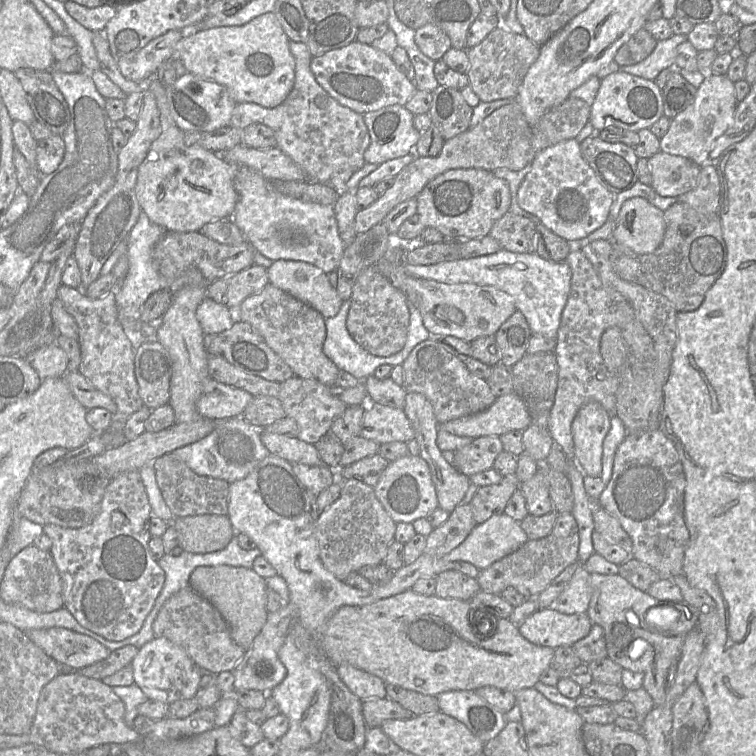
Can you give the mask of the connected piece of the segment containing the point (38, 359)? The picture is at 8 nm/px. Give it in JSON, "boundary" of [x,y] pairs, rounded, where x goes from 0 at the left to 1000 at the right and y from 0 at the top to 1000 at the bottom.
{"boundary":[[[75,455],[58,456],[30,472],[54,503],[83,499],[91,488],[91,475]]]}

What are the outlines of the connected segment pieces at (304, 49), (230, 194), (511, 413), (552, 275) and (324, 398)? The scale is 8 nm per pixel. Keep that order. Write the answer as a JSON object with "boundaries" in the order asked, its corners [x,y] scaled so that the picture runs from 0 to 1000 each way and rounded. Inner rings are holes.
{"boundaries":[[[[384,54],[382,63],[390,78],[390,108],[377,134],[362,143],[351,143],[339,136],[313,138],[303,165],[319,171],[333,164],[349,164],[357,168],[364,176],[365,194],[386,209],[403,228],[406,238],[402,239],[435,243],[442,230],[454,225],[471,228],[483,218],[481,202],[489,192],[488,173],[479,151],[451,139],[421,111],[410,90],[414,74],[406,58]]],[[[205,102],[196,103],[190,110],[190,118],[202,124],[210,146],[213,175],[201,189],[190,213],[183,224],[179,255],[183,269],[197,290],[229,307],[263,306],[271,296],[287,290],[303,290],[315,265],[311,250],[312,220],[299,214],[287,202],[276,200],[266,193],[247,193],[243,188],[243,177],[231,164],[221,135],[218,115]]],[[[681,517],[657,525],[642,542],[581,561],[597,574],[630,581],[659,577],[680,569],[693,569],[702,561],[702,550],[692,526]]],[[[663,329],[647,337],[610,341],[573,351],[534,349],[533,354],[540,362],[552,368],[590,376],[623,374],[659,381],[677,393],[683,407],[694,418],[704,440],[737,448],[757,366],[755,354],[749,345],[729,347],[708,333],[681,335]]],[[[393,496],[370,508],[366,525],[374,536],[378,552],[392,556],[396,563],[393,578],[406,586],[417,587],[425,578],[437,571],[443,553],[460,538],[431,511],[418,503],[401,501]]]]}

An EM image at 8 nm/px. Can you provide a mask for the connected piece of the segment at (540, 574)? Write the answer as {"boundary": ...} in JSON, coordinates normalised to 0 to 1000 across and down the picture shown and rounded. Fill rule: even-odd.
{"boundary":[[[755,677],[738,679],[730,702],[721,710],[697,714],[688,725],[647,750],[635,754],[631,769],[635,780],[663,786],[671,776],[681,778],[698,791],[709,791],[749,750],[766,742],[766,705]]]}

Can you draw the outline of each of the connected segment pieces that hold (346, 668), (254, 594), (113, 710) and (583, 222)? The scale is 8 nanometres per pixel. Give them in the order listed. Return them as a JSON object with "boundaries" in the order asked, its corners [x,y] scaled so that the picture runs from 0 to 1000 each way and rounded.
{"boundaries":[[[[459,877],[444,881],[451,899],[478,926],[512,922],[511,903],[500,894]]],[[[303,747],[265,749],[253,758],[250,776],[290,808],[303,829],[308,848],[320,857],[328,858],[354,816],[351,766],[333,751]]],[[[103,888],[78,892],[58,907],[38,974],[45,985],[78,997],[102,997],[146,983],[184,983],[187,976],[165,956],[165,933],[148,910]]],[[[761,183],[724,193],[712,201],[684,255],[687,272],[751,320],[776,313],[806,288],[812,258],[788,234]]]]}

